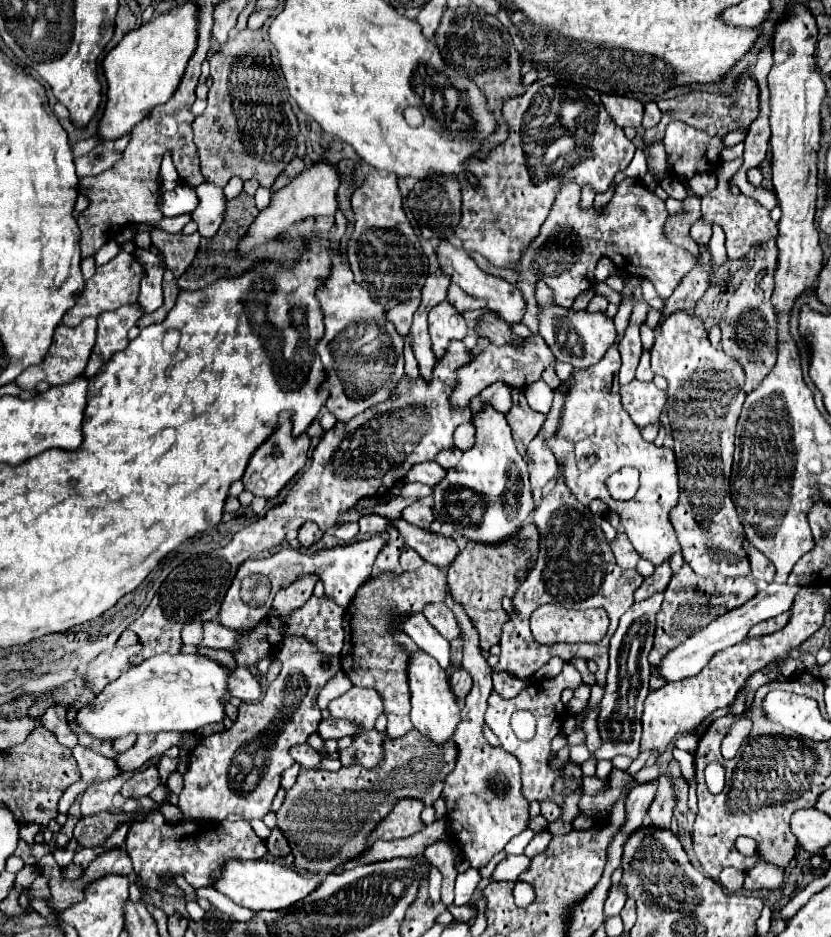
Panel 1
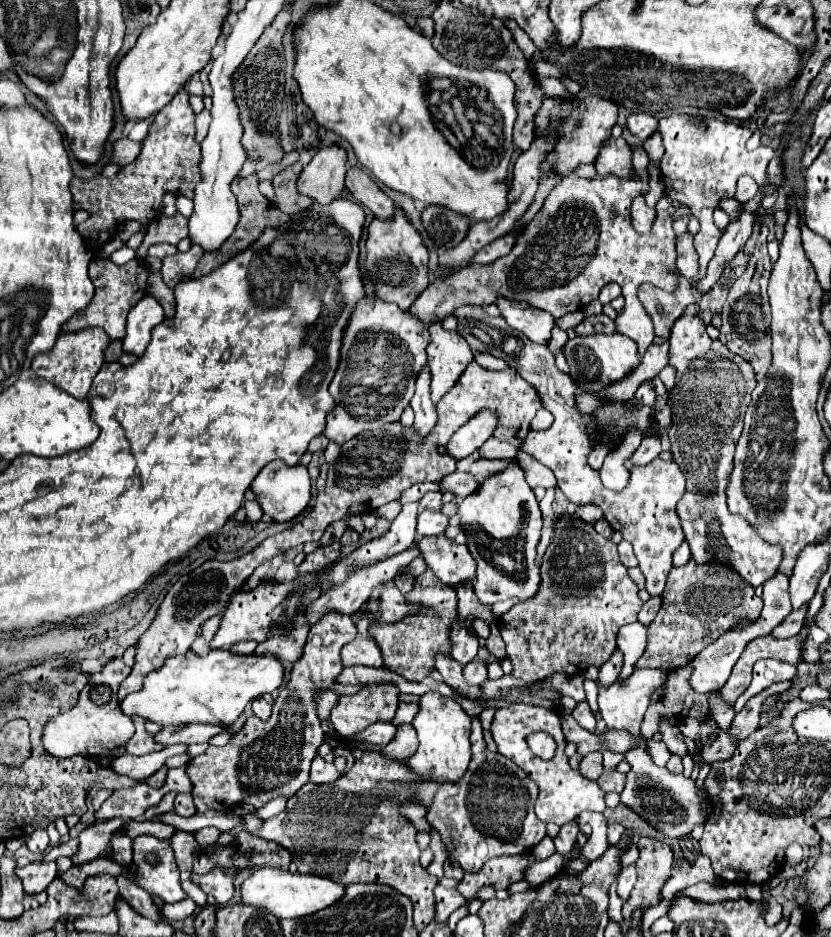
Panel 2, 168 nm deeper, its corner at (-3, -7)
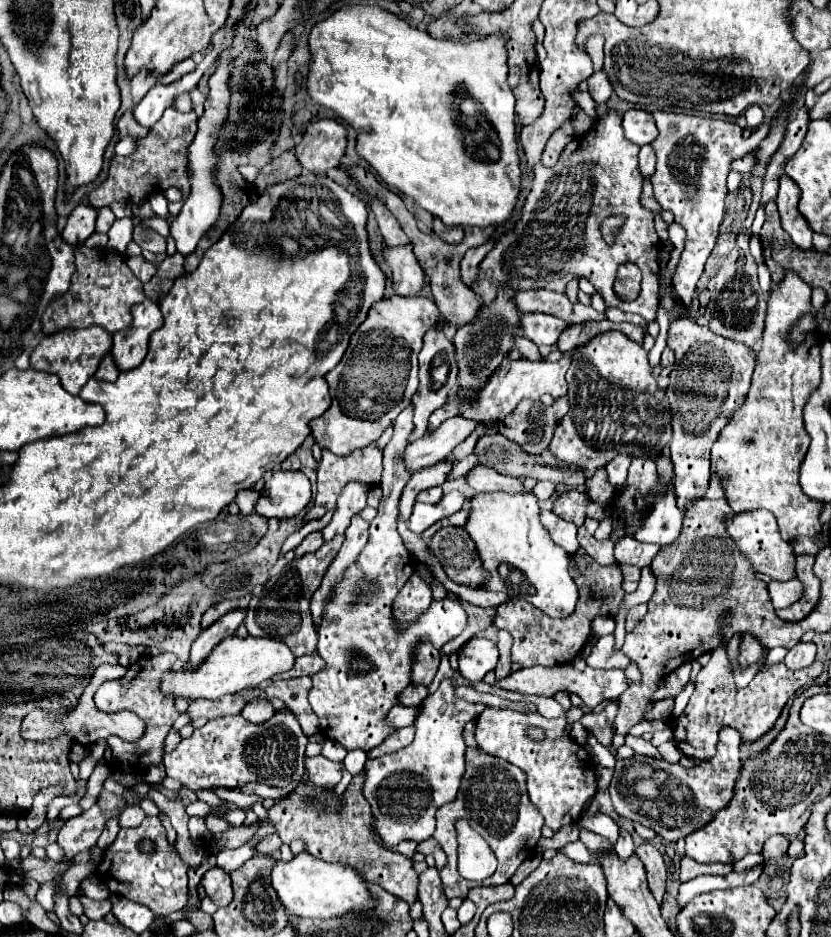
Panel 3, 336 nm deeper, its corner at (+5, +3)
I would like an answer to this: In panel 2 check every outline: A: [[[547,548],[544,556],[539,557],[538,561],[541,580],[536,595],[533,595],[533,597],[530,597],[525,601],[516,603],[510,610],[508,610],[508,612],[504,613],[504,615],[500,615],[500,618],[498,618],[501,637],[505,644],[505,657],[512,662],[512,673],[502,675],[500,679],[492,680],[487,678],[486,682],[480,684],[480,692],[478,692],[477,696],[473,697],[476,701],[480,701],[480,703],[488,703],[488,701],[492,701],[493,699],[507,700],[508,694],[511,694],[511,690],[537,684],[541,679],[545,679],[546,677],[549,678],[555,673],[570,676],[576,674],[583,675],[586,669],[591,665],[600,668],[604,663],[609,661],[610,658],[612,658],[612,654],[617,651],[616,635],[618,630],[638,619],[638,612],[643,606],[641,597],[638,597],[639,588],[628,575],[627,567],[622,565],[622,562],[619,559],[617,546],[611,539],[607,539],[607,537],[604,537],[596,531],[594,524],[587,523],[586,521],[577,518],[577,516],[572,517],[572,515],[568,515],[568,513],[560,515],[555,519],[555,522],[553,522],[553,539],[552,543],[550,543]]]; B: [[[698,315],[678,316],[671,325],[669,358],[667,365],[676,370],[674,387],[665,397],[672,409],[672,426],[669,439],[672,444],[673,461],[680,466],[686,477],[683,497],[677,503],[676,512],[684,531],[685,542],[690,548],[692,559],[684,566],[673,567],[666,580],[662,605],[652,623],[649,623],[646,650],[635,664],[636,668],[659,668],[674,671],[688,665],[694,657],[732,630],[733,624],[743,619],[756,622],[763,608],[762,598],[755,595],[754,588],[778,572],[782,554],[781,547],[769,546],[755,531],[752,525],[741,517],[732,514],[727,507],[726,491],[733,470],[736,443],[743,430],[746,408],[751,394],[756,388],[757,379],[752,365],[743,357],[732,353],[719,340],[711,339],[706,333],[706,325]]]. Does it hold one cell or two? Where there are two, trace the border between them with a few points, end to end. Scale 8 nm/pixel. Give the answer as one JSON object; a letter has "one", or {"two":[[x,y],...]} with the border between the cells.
{"A":"one","B":{"two":[[692,559],[700,565],[712,561],[728,565],[746,582],[755,587]]}}

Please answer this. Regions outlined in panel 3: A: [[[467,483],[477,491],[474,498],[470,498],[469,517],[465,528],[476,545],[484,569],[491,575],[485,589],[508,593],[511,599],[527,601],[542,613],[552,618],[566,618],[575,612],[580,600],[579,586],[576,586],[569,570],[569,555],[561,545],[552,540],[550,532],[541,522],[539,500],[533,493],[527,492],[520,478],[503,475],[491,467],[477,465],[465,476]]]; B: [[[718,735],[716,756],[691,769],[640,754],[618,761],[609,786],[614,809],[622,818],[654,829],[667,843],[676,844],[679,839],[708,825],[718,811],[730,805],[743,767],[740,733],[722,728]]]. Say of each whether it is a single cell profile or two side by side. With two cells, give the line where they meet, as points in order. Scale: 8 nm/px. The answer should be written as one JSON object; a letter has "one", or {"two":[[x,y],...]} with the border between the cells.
{"A":{"two":[[525,491],[501,491],[477,493]]},"B":"one"}

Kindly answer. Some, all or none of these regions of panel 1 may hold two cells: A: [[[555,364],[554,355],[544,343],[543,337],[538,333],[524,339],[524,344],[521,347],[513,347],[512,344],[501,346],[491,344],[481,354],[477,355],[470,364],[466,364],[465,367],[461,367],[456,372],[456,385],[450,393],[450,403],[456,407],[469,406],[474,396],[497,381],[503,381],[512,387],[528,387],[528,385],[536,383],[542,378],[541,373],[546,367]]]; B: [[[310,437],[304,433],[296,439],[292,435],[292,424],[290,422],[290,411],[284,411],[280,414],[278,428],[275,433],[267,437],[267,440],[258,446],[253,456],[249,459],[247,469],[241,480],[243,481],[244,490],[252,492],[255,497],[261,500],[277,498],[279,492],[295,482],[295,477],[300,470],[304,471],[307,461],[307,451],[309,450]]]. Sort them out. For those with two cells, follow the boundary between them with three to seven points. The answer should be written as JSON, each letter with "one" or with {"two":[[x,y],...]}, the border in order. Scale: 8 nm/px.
{"A":"one","B":"one"}

